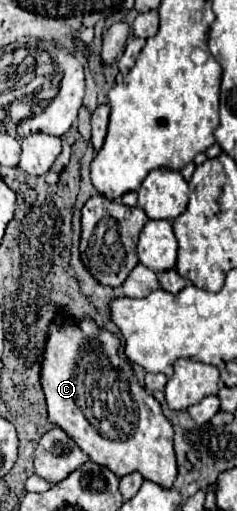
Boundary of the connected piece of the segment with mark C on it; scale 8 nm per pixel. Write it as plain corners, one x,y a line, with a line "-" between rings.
56,316
48,328
48,340
44,346
40,382
46,396
48,420
60,426
88,456
100,466
110,468
116,476
140,472
146,480
152,480
164,488
170,488
176,478
176,456
172,448
174,428
166,420
160,403
146,394
138,384
138,378
124,354
120,354
122,340
98,328
92,318
68,320
68,316

